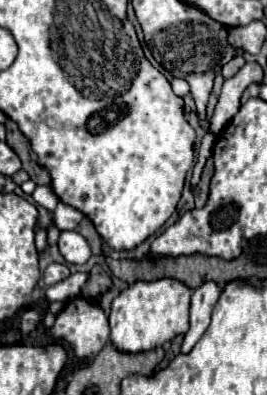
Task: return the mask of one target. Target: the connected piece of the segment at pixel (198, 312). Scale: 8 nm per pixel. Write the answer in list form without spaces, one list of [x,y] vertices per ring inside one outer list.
[[[203,283],[193,291],[191,297],[191,329],[187,331],[183,339],[183,353],[189,353],[193,345],[201,339],[201,335],[207,331],[211,321],[211,311],[219,299],[221,287],[217,283]]]

